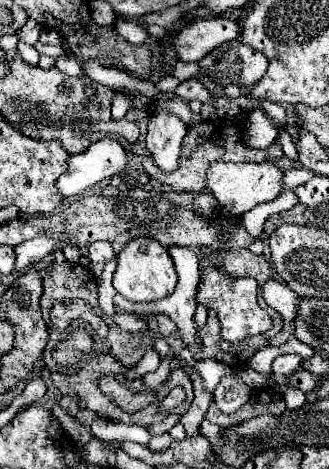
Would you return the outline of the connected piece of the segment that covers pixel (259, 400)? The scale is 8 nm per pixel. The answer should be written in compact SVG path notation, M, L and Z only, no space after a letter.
M256 390L256 392L252 392L250 400L238 412L226 415L212 404L205 417L214 424L220 424L222 428L232 428L254 416L262 416L262 414L280 416L284 410L286 410L286 404L284 404L282 394L278 394L274 390Z

